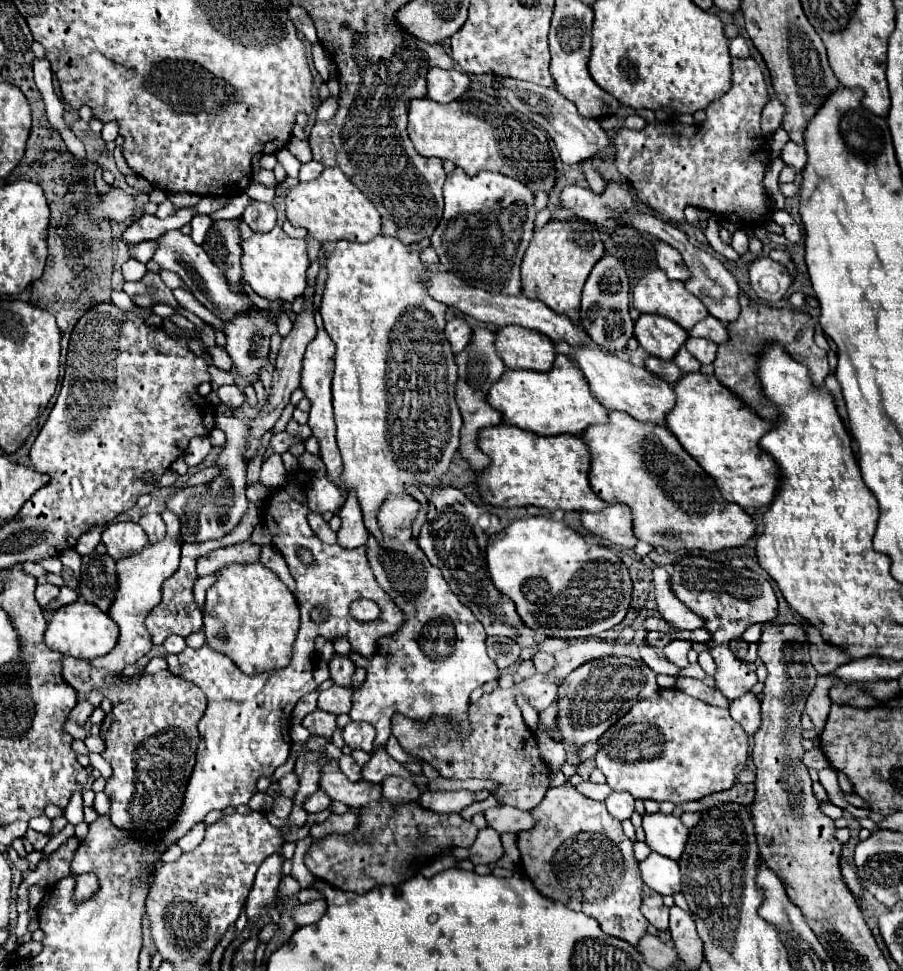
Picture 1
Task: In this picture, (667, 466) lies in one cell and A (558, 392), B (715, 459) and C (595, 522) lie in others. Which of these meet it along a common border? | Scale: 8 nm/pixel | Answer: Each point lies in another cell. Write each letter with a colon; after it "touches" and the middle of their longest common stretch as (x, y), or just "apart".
A: touches (596, 423)
B: touches (704, 470)
C: touches (631, 516)

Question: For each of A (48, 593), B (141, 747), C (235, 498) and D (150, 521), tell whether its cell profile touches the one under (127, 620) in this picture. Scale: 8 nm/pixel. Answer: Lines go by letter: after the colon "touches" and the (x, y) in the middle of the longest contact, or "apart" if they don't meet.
A: apart
B: touches (102, 670)
C: touches (177, 515)
D: touches (164, 533)

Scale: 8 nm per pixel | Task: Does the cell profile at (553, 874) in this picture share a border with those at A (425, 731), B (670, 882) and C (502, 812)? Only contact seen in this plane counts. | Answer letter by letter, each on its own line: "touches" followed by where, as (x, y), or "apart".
A: touches (540, 801)
B: touches (640, 875)
C: touches (531, 826)

